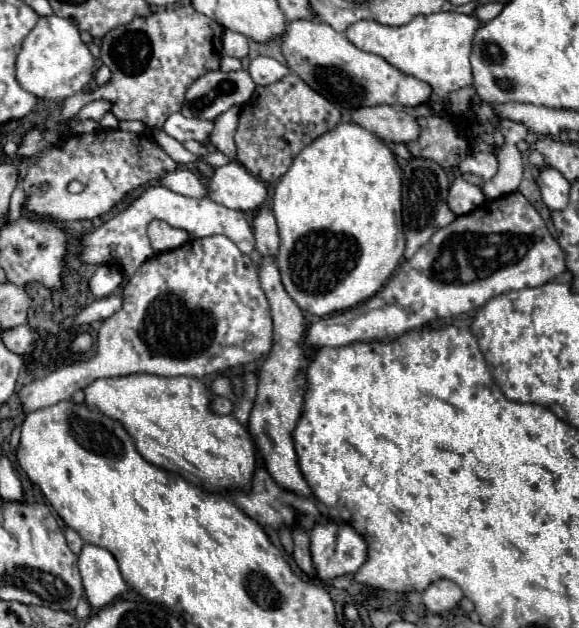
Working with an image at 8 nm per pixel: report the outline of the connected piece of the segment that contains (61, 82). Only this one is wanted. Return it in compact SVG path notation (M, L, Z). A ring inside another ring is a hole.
M43 16L37 26L25 38L23 48L17 56L17 82L37 98L45 100L65 100L81 90L93 80L95 58L87 44L79 38L77 26L69 18Z

